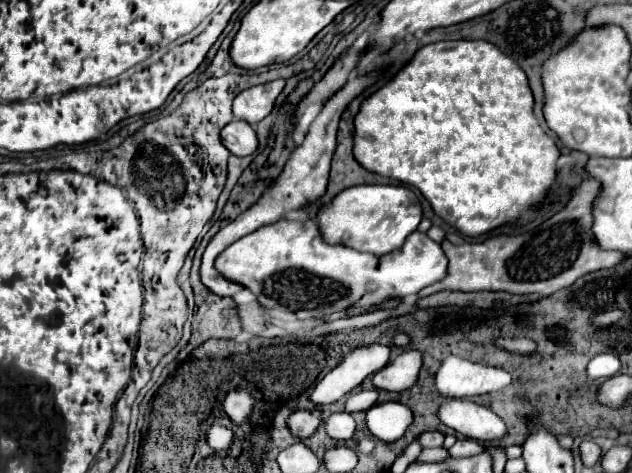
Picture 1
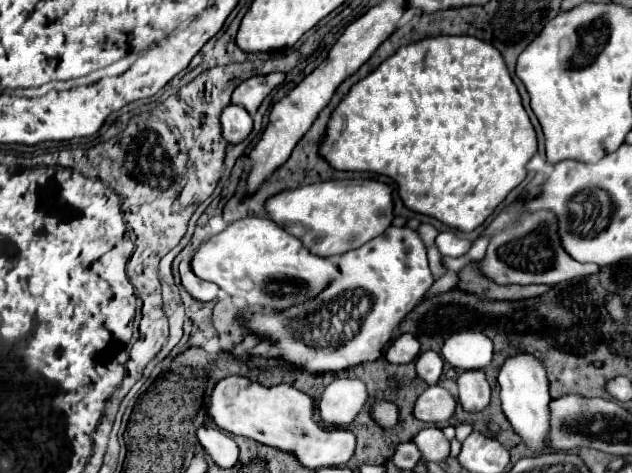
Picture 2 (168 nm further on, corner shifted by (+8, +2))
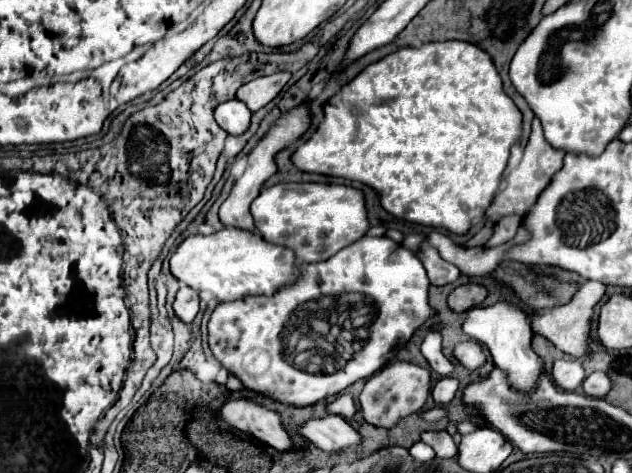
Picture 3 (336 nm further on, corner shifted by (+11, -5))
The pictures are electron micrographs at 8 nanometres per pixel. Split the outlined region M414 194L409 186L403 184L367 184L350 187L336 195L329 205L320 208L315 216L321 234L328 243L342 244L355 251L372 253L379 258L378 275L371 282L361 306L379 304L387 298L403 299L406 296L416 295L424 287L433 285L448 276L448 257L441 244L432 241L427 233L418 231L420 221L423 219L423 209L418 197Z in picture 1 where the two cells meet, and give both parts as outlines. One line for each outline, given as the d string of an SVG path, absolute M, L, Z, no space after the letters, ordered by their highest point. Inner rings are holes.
M367 184L350 187L319 209L315 220L325 241L372 253L378 258L402 248L405 239L418 230L423 219L423 209L418 197L409 186Z
M413 231L405 239L402 248L397 248L396 251L379 257L378 275L374 277L360 305L367 307L379 304L387 298L403 299L406 296L416 295L424 287L445 279L445 276L448 276L448 265L448 257L446 257L441 244L432 241L427 233Z

